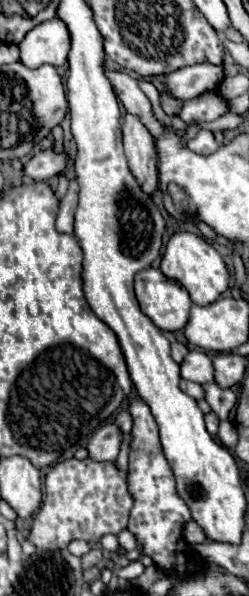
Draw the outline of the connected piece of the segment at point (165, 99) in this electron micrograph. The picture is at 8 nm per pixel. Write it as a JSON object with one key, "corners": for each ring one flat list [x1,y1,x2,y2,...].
{"corners":[[162,91,160,93,160,105,162,105,162,109,164,109,166,115,178,115,180,109,182,109,182,105,184,105,184,101,176,99,170,91]]}

